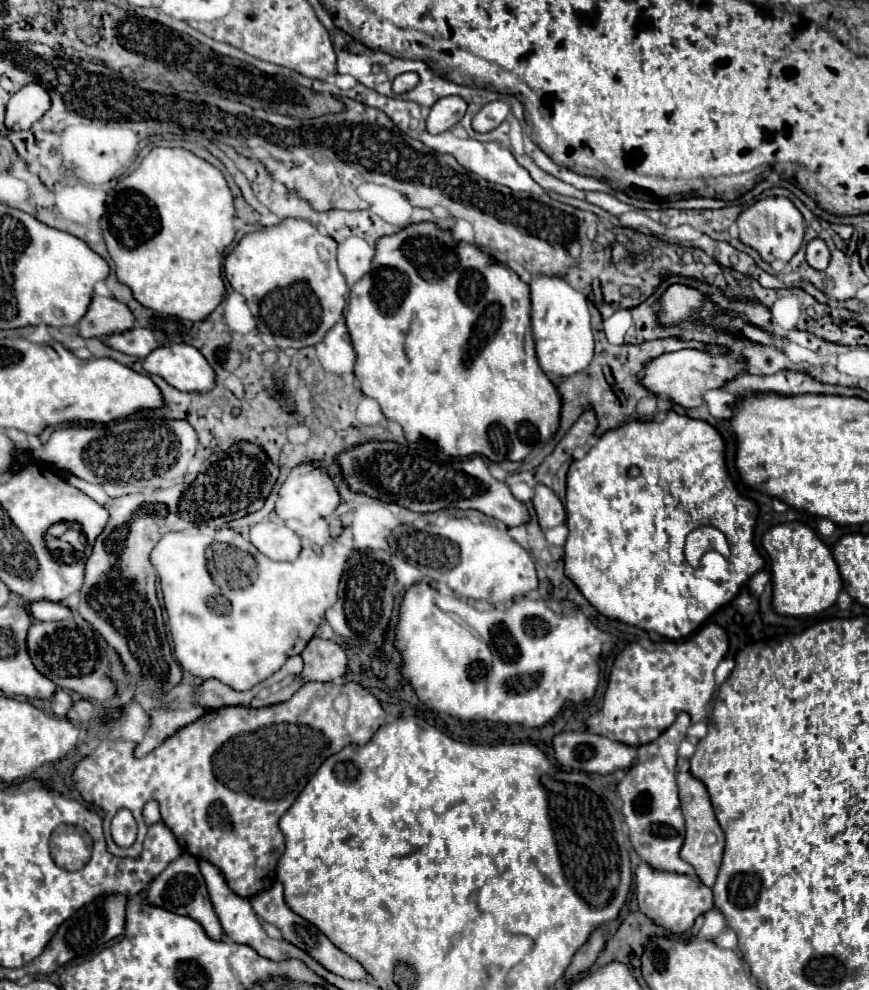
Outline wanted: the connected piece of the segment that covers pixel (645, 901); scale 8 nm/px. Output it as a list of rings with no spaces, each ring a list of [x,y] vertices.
[[[639,864],[635,870],[635,888],[637,902],[645,916],[653,918],[657,924],[669,928],[671,932],[685,932],[693,926],[699,914],[705,914],[713,906],[711,888],[703,886],[697,876],[675,874],[665,870],[655,870],[649,864]]]

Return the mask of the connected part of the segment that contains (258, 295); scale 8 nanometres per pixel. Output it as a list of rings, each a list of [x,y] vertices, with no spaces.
[[[285,218],[277,226],[263,226],[255,232],[245,234],[239,244],[225,256],[225,276],[233,290],[245,296],[247,306],[251,308],[257,328],[263,334],[269,334],[279,348],[305,348],[323,340],[325,332],[335,326],[343,316],[345,306],[345,278],[335,262],[337,242],[331,236],[323,236],[311,222],[301,218]]]

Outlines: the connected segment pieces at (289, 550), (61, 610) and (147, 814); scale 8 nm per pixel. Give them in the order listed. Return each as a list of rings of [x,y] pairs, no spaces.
[[[281,522],[251,526],[251,544],[271,560],[295,560],[301,552],[301,538]]]
[[[33,602],[29,606],[29,612],[35,620],[41,620],[41,622],[53,622],[53,620],[65,620],[71,616],[71,610],[61,606],[61,604],[55,604],[55,602]]]
[[[147,802],[147,806],[143,808],[143,818],[145,818],[147,826],[151,826],[155,822],[161,822],[161,814],[159,814],[157,802]]]

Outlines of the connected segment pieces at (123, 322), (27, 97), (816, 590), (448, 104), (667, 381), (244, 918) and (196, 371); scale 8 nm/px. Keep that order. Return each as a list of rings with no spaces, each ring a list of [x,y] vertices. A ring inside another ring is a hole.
[[[99,282],[99,286],[94,287],[93,302],[85,318],[77,324],[77,330],[83,338],[105,338],[111,334],[127,332],[135,326],[135,316],[123,302],[103,296],[113,294],[105,282]]]
[[[27,84],[7,104],[5,124],[11,130],[29,130],[51,108],[51,96],[39,84]]]
[[[801,522],[779,524],[763,536],[763,548],[767,550],[771,560],[773,606],[779,614],[811,616],[827,610],[837,602],[843,580],[831,550],[821,542],[813,528]]]
[[[447,96],[433,104],[427,116],[427,130],[431,134],[445,132],[453,128],[467,112],[467,102],[461,96]]]
[[[677,350],[671,354],[661,354],[659,358],[651,360],[645,368],[643,368],[643,376],[641,382],[655,394],[659,396],[667,396],[673,402],[681,404],[683,408],[697,408],[703,404],[703,394],[707,390],[719,390],[723,388],[729,380],[745,374],[747,370],[747,362],[745,358],[733,358],[727,354],[707,354],[701,350]]]
[[[199,860],[199,868],[201,868],[201,874],[203,874],[205,882],[207,882],[207,890],[209,890],[209,896],[211,896],[213,908],[215,908],[215,914],[217,914],[221,926],[223,926],[223,932],[225,932],[233,942],[251,946],[257,954],[261,954],[261,956],[265,956],[265,958],[269,958],[269,960],[285,960],[285,958],[289,958],[289,952],[283,948],[281,940],[273,940],[273,938],[269,938],[269,936],[265,934],[265,930],[263,930],[261,922],[257,920],[257,916],[255,916],[255,912],[253,912],[249,900],[247,900],[247,898],[239,898],[235,892],[229,890],[229,886],[227,886],[223,874],[219,872],[219,868],[213,866],[213,864],[207,862],[207,860]]]
[[[169,344],[153,350],[143,368],[161,376],[167,384],[181,392],[211,392],[215,388],[215,370],[205,356],[189,344]]]

